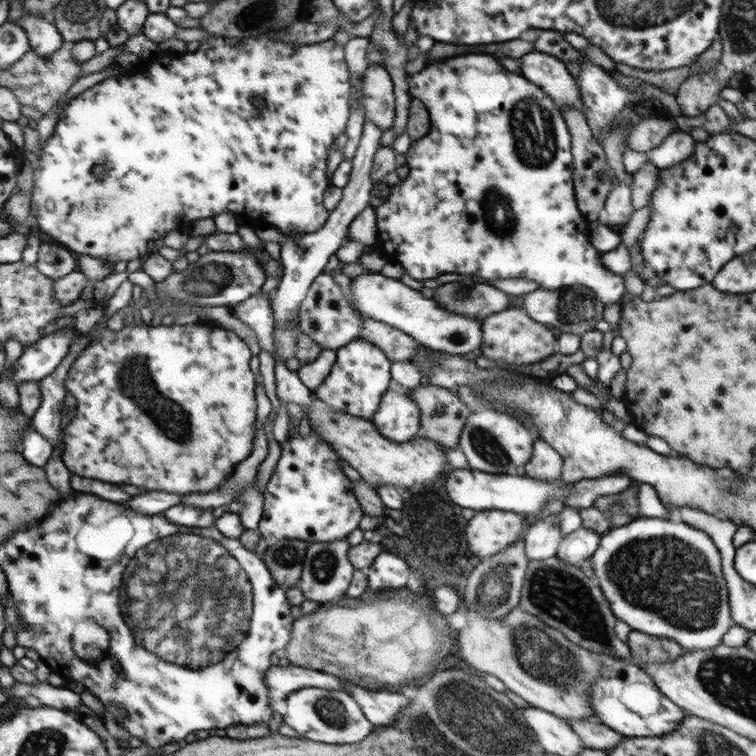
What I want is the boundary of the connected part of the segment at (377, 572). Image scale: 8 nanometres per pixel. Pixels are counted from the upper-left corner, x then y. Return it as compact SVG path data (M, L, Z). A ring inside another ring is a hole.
M380 553L367 570L367 581L369 589L382 590L382 588L402 588L408 582L410 568L408 564L394 556L394 554Z

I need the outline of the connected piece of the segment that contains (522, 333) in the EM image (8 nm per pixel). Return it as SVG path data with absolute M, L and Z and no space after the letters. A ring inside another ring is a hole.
M508 306L503 311L489 314L481 322L483 342L480 350L484 365L496 364L508 370L511 366L534 366L552 358L556 346L554 334L544 323L535 322L526 311L522 306Z

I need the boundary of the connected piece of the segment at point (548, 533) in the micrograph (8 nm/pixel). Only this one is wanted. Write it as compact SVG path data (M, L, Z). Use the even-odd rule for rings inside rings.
M559 513L538 519L537 523L526 530L526 556L531 561L556 555L563 537Z

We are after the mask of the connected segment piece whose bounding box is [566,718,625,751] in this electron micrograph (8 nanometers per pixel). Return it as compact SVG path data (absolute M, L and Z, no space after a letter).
M566 720L572 730L585 742L588 749L608 751L616 748L625 736L595 720Z

